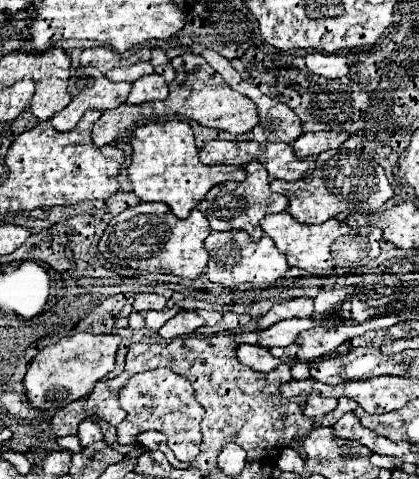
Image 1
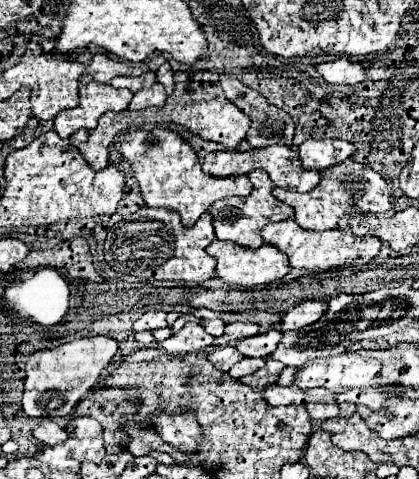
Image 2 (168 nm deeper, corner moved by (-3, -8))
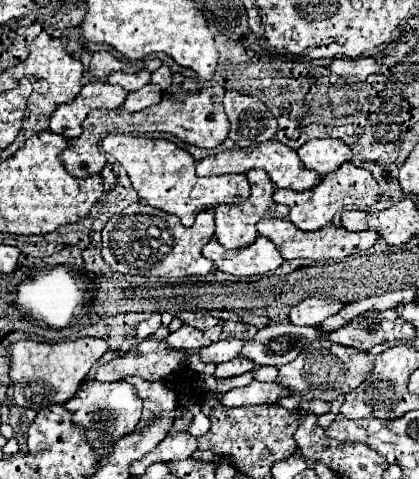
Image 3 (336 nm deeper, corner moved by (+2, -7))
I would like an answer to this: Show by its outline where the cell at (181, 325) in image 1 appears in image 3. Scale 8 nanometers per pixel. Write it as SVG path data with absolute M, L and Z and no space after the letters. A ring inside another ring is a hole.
M182 325L178 331L170 333L166 337L166 343L172 347L172 349L180 349L180 351L198 351L202 347L208 347L212 341L208 341L202 331L194 329L194 327L188 327L188 325Z

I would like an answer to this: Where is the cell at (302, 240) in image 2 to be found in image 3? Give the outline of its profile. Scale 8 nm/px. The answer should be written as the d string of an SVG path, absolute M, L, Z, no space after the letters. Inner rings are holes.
M262 219L256 223L256 229L262 237L270 239L276 249L282 253L284 259L310 259L310 261L342 261L344 257L350 257L350 253L354 251L362 251L372 247L380 235L376 231L364 231L364 233L352 233L346 231L344 227L336 227L336 225L326 225L318 231L300 231L298 227L294 227L292 221L288 219Z

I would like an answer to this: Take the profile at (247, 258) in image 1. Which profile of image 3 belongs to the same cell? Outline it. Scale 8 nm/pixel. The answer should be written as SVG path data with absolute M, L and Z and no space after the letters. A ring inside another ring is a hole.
M258 237L250 247L242 249L226 249L216 239L210 239L202 255L210 261L214 261L218 271L238 275L238 277L250 277L250 275L264 275L268 271L278 269L284 259L266 237Z

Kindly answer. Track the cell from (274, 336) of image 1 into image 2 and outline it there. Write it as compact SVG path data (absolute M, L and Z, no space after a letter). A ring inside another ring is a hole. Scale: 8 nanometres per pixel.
M269 330L265 334L259 334L259 336L251 336L251 338L243 338L235 344L235 348L239 350L241 356L247 356L247 358L265 358L267 354L271 354L275 350L275 346L279 344L279 338L281 338L281 332L277 330Z

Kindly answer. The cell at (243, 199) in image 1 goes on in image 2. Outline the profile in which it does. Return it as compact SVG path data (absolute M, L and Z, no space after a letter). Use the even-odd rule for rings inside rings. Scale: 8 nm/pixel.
M253 170L249 174L251 182L253 182L253 192L247 198L225 198L225 200L217 200L211 206L211 214L213 214L213 226L215 226L215 234L219 240L227 240L227 242L235 242L235 244L243 244L245 248L259 248L263 244L261 238L261 230L265 224L269 222L281 222L293 216L293 210L275 200L275 196L271 194L273 190L273 182L271 178L263 172L263 170Z

